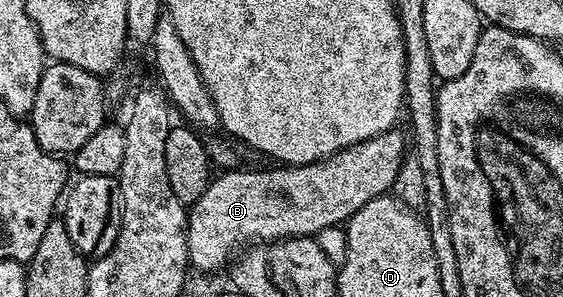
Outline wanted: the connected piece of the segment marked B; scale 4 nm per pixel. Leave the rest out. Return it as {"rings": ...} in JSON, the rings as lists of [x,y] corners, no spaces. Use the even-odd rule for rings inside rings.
{"rings":[[[392,130],[342,148],[337,154],[312,164],[271,166],[275,168],[267,168],[264,172],[220,171],[212,179],[205,194],[201,194],[201,198],[190,205],[187,213],[190,267],[194,271],[196,268],[199,272],[215,272],[223,263],[226,265],[232,259],[236,250],[244,246],[289,240],[293,236],[314,237],[321,230],[342,225],[353,214],[357,214],[357,210],[361,210],[365,202],[373,202],[373,198],[388,195],[394,189],[397,170],[403,168],[404,155],[403,136],[399,130]]]}

